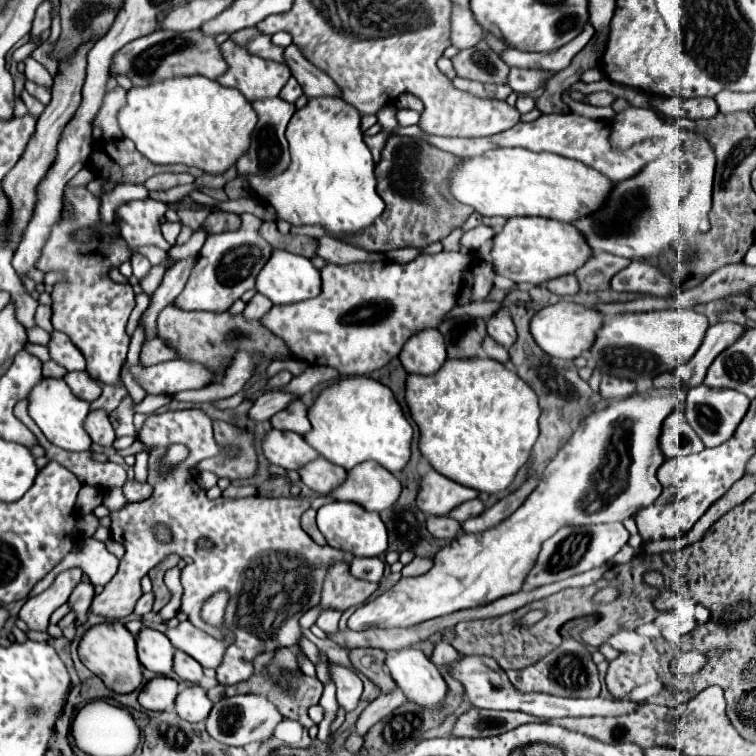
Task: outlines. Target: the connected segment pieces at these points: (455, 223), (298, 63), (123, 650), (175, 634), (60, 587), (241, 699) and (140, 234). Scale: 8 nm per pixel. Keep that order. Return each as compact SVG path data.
M390 136L374 170L378 182L376 190L386 202L386 210L374 226L364 230L364 242L360 242L360 248L376 252L390 252L406 246L426 248L446 238L454 228L460 228L474 210L456 202L444 190L448 170L452 170L458 160L460 158L434 148L424 140Z
M290 44L284 50L284 58L286 58L286 64L288 64L292 76L300 82L300 86L308 98L318 98L318 96L340 98L338 84L332 78L328 78L326 72L322 72L310 60L306 60L304 54L300 50L296 50L294 44Z
M104 622L88 628L80 640L78 656L88 670L118 694L130 694L142 684L142 664L136 656L134 636L120 622Z
M180 622L176 628L168 628L164 634L176 650L186 652L204 668L216 668L224 654L224 646L228 646L226 640L214 640L212 636L194 628L190 622Z
M68 568L68 570L60 572L56 576L56 580L50 584L50 588L46 588L42 594L28 598L24 602L24 606L20 608L20 614L18 614L20 620L24 620L30 630L42 630L44 632L48 626L50 614L68 600L72 588L80 580L82 580L80 568Z
M238 694L232 698L224 698L218 704L214 704L210 716L206 718L206 730L216 738L218 742L224 742L228 746L246 746L250 742L264 742L272 738L274 728L284 720L280 710L268 702L264 696L258 694Z
M152 198L134 200L120 206L116 212L120 216L122 238L128 244L146 244L148 242L166 252L171 248L160 229L159 221L166 212L164 202L156 202Z

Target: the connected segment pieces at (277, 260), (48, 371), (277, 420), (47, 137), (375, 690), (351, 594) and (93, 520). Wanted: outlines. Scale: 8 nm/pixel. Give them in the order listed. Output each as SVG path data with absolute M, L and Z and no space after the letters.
M274 250L266 266L260 270L256 278L256 290L264 294L272 304L294 304L308 298L316 298L320 294L320 272L314 268L314 264L296 254L288 254L282 250Z
M54 360L44 362L42 372L44 372L44 376L46 376L46 378L64 378L64 376L66 376L66 370L64 370L60 364L56 364Z
M296 400L286 410L274 414L270 418L270 422L278 430L292 430L292 432L304 436L306 432L310 432L310 422L308 422L308 416L306 414L308 414L306 404L300 402L300 400Z
M84 50L84 54L80 54L80 58L76 58L76 62L68 62L68 66L64 66L64 74L54 76L52 100L40 114L36 132L32 134L22 158L4 178L4 192L8 194L8 198L12 198L12 210L16 210L16 242L20 242L20 234L24 232L24 226L28 224L28 218L32 216L32 202L36 202L36 194L32 194L32 190L36 190L36 182L40 182L40 178L44 178L44 170L48 170L48 166L52 166L60 130L64 128L64 122L68 122L68 118L72 118L72 112L76 112L76 106L80 104L80 90L82 90L84 76L86 76L86 52L88 50Z
M359 673L361 680L363 681L363 693L361 699L368 702L372 702L380 695L380 689L371 680L368 680L364 675Z
M338 560L328 568L328 574L324 578L322 604L326 608L346 610L350 606L362 604L376 588L378 584L354 578L348 570L348 562Z
M88 514L88 516L80 516L76 520L76 528L80 532L84 532L84 536L94 536L96 528L98 528L98 518L94 514Z

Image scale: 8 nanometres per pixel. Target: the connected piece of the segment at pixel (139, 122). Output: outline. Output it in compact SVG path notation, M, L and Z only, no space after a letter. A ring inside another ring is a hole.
M178 76L148 86L132 86L126 96L126 106L118 110L118 126L122 136L130 138L136 144L136 150L154 164L186 164L218 174L230 168L248 148L248 138L256 126L256 112L234 88L226 88L204 76Z

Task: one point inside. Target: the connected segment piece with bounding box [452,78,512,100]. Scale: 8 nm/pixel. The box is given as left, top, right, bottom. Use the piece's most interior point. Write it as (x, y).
(501, 91)

